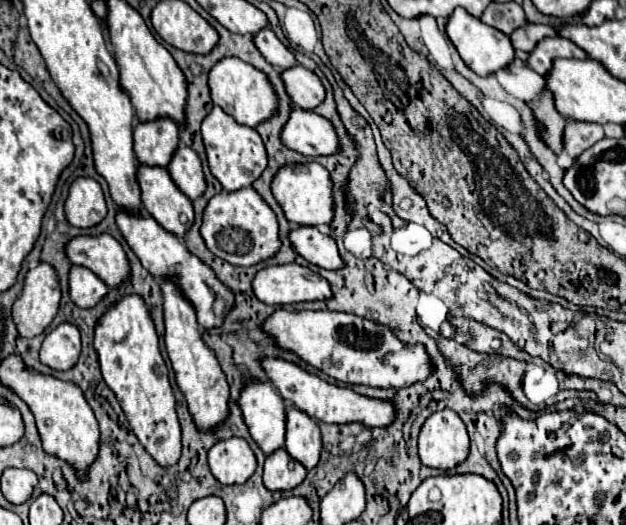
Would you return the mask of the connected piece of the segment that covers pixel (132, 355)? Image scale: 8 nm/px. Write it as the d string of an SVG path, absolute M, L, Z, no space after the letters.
M127 295L115 303L95 327L93 345L99 355L103 379L117 395L141 445L159 465L175 465L181 457L181 427L175 413L175 395L169 385L167 365L161 357L157 333L149 309L145 309L145 301L137 295Z

